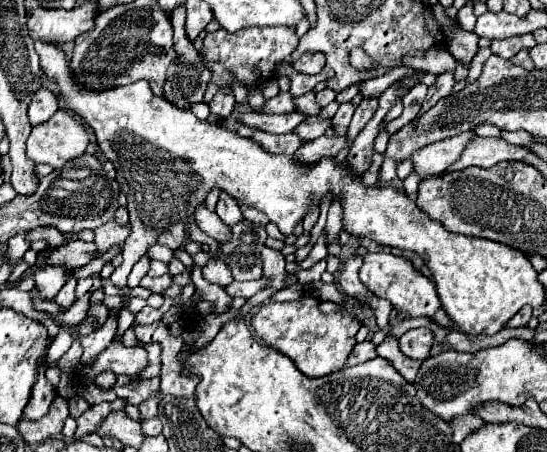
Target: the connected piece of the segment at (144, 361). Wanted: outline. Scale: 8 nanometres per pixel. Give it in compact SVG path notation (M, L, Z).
M111 344L105 352L101 352L91 368L83 368L79 376L83 380L93 380L99 372L111 370L115 374L127 374L127 376L137 376L149 366L148 354L143 345L121 346L121 344Z

